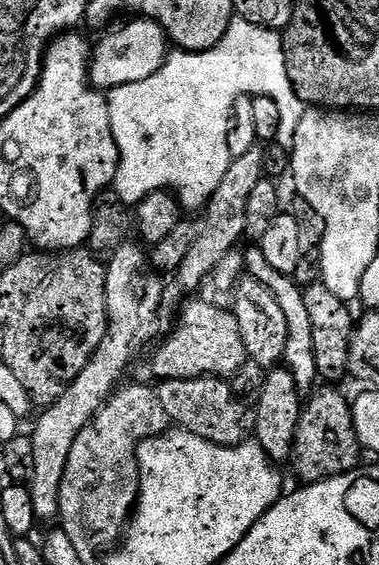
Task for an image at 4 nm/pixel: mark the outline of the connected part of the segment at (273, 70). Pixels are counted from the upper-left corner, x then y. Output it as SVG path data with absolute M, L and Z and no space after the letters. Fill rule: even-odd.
M232 19L229 30L221 38L221 42L217 42L217 46L213 46L204 52L185 52L175 50L167 57L167 61L163 63L161 68L149 78L144 78L141 82L129 82L129 86L117 86L110 89L107 96L107 105L109 106L109 122L113 130L113 138L117 144L119 151L119 169L115 175L115 183L113 192L118 199L122 200L128 206L134 206L149 194L154 192L170 192L178 200L180 209L199 208L206 209L209 198L213 194L213 190L217 190L217 186L221 186L221 178L225 178L225 170L229 170L232 157L227 155L227 130L231 113L234 109L237 98L242 96L268 96L273 98L273 102L277 102L280 106L287 106L287 103L300 103L299 96L293 90L293 86L289 82L289 74L285 66L285 54L283 53L283 37L278 31L270 28L262 28L256 24L250 24L248 20Z

